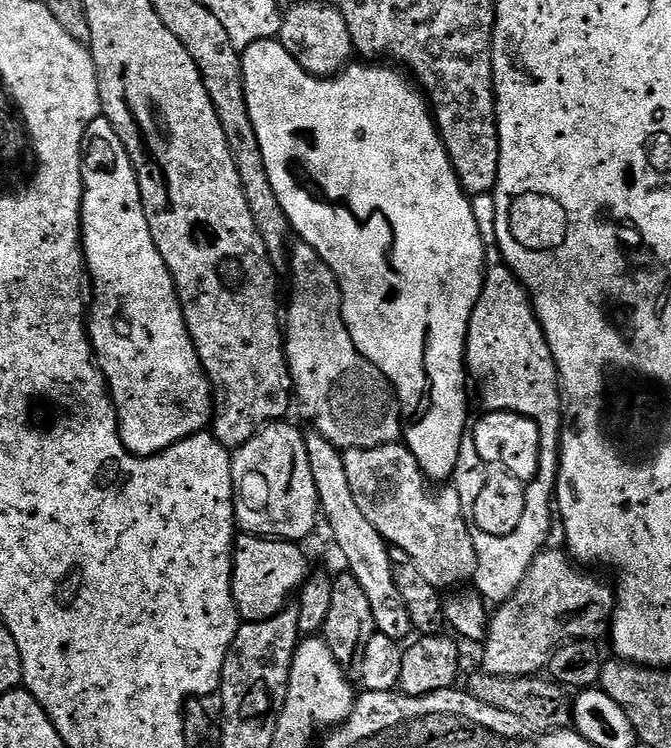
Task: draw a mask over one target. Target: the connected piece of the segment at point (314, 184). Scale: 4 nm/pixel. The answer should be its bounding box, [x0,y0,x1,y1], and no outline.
[240,38,489,481]

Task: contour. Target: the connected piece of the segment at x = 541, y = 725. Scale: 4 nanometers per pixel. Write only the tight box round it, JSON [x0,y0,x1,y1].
[466,670,573,732]

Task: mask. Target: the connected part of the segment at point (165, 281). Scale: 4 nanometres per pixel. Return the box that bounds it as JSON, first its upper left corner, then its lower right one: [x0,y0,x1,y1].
[80,115,213,456]

